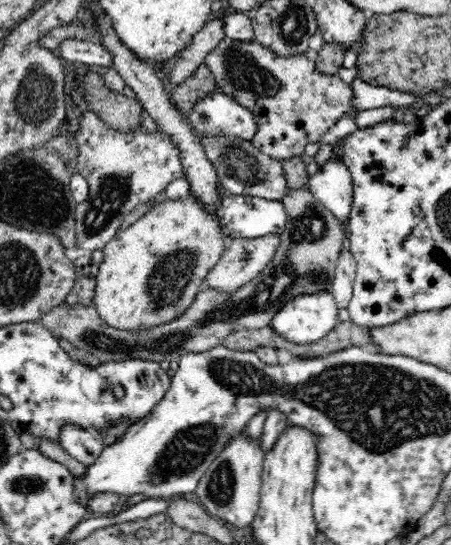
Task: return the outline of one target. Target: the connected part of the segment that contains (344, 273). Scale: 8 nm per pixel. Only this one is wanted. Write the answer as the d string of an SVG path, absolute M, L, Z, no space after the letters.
M344 248L338 256L335 276L331 283L331 294L339 309L346 309L353 292L353 283L357 272L357 261L349 249Z

